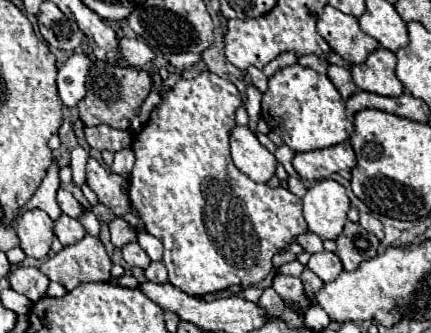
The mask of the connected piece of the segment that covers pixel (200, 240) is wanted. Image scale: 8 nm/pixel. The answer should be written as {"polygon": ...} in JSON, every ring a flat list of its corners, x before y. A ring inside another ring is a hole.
{"polygon":[[151,71,153,73,153,83,155,83,155,91,159,93,161,97,161,105,151,113,147,125,143,127,143,131,139,131,133,139,133,153,135,153,135,165,133,165,133,171,129,175,129,199,133,203,133,207,139,211,139,219,143,221,145,229,157,237,163,247,165,247,165,255,163,255,163,265,167,267,169,271,169,283,173,283,175,287,179,287,183,293,191,295,191,297,201,297,201,295,207,295,207,293,215,293,215,291,221,291,221,289,227,289,227,287,233,287,233,285,241,285,245,281,245,287,251,287,251,285,257,285,259,281,263,281,271,269,273,269,273,255,277,255,281,249,297,243,297,237,303,235,303,233,309,233,309,227,303,219,303,207,301,207,301,199,297,195,293,195,289,189,285,187,269,187,267,183,255,183,253,179,249,179,247,175,243,175,235,163,231,161,231,155,229,155,229,129,235,125,235,111,237,107,243,103,241,101,241,95,237,91,237,87,221,77,217,77,215,73,209,73,209,71,203,71,199,77,195,79,183,79,179,83,175,83,171,89,165,89,163,87,163,79,159,77,159,73]]}

